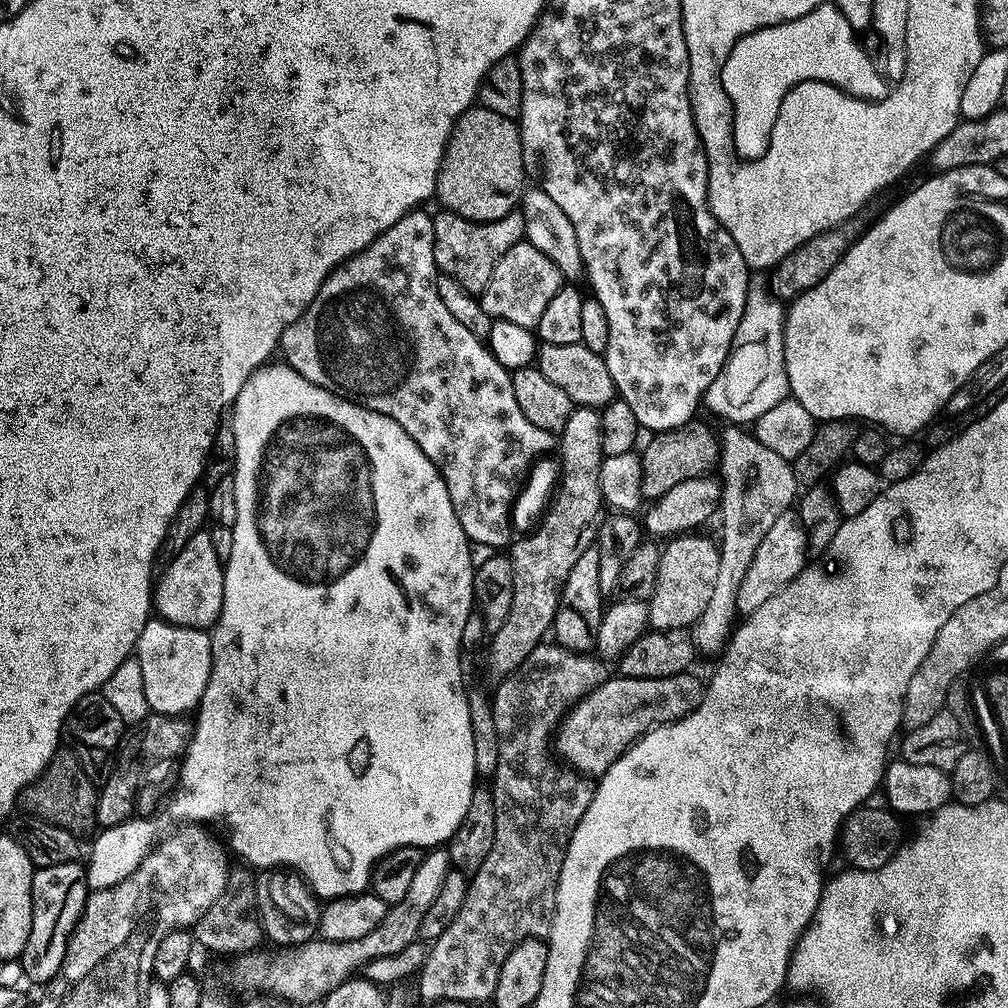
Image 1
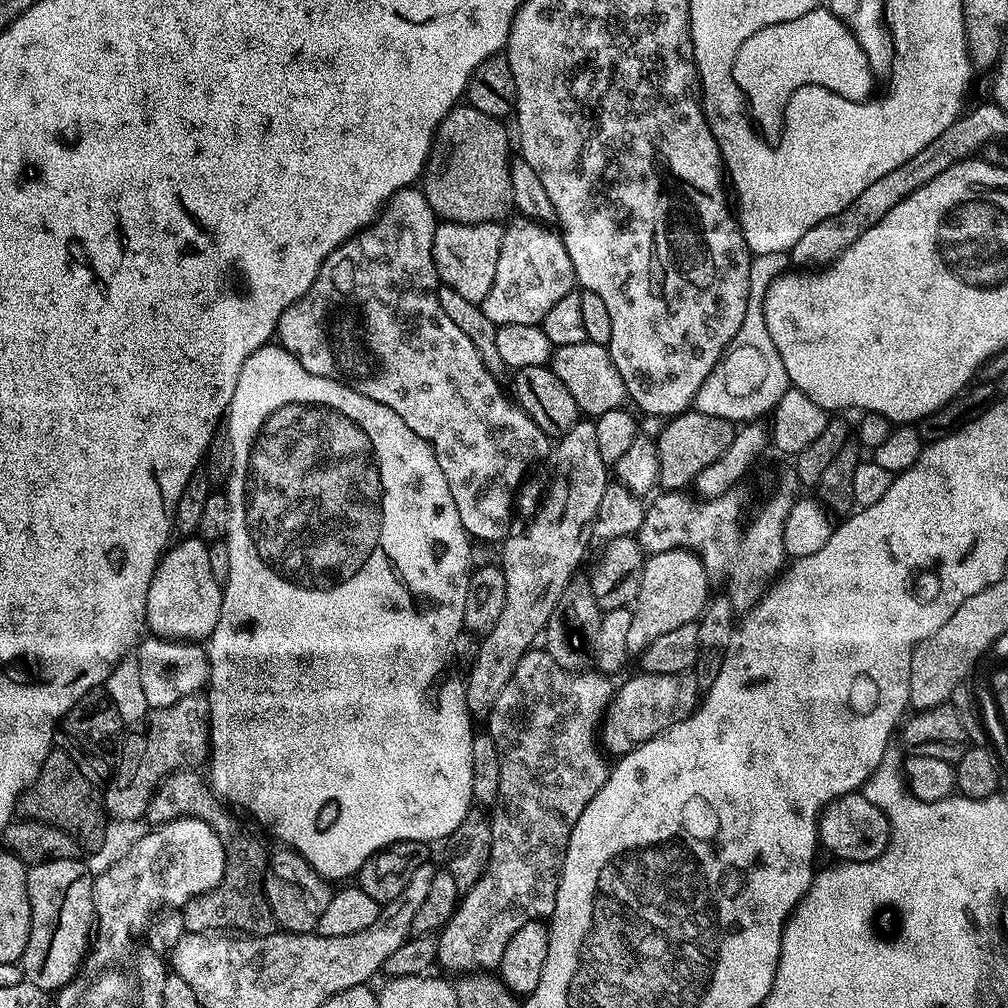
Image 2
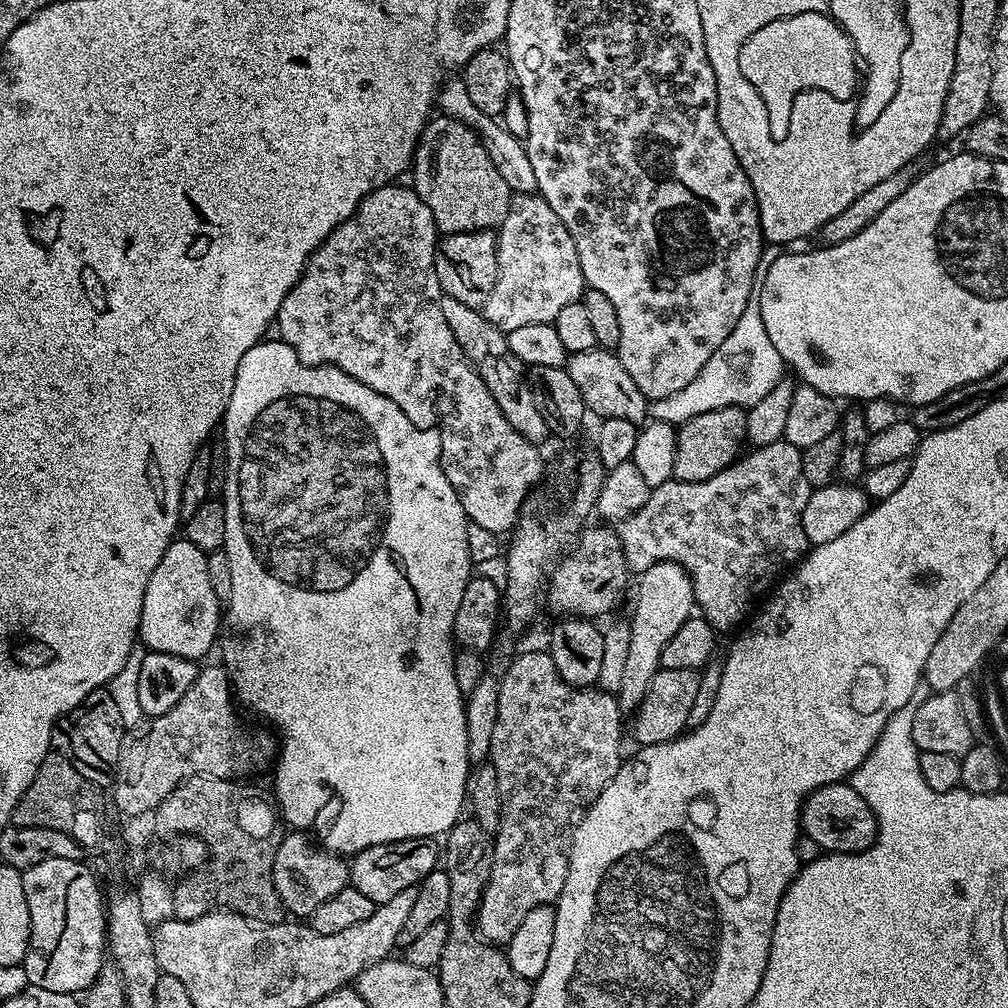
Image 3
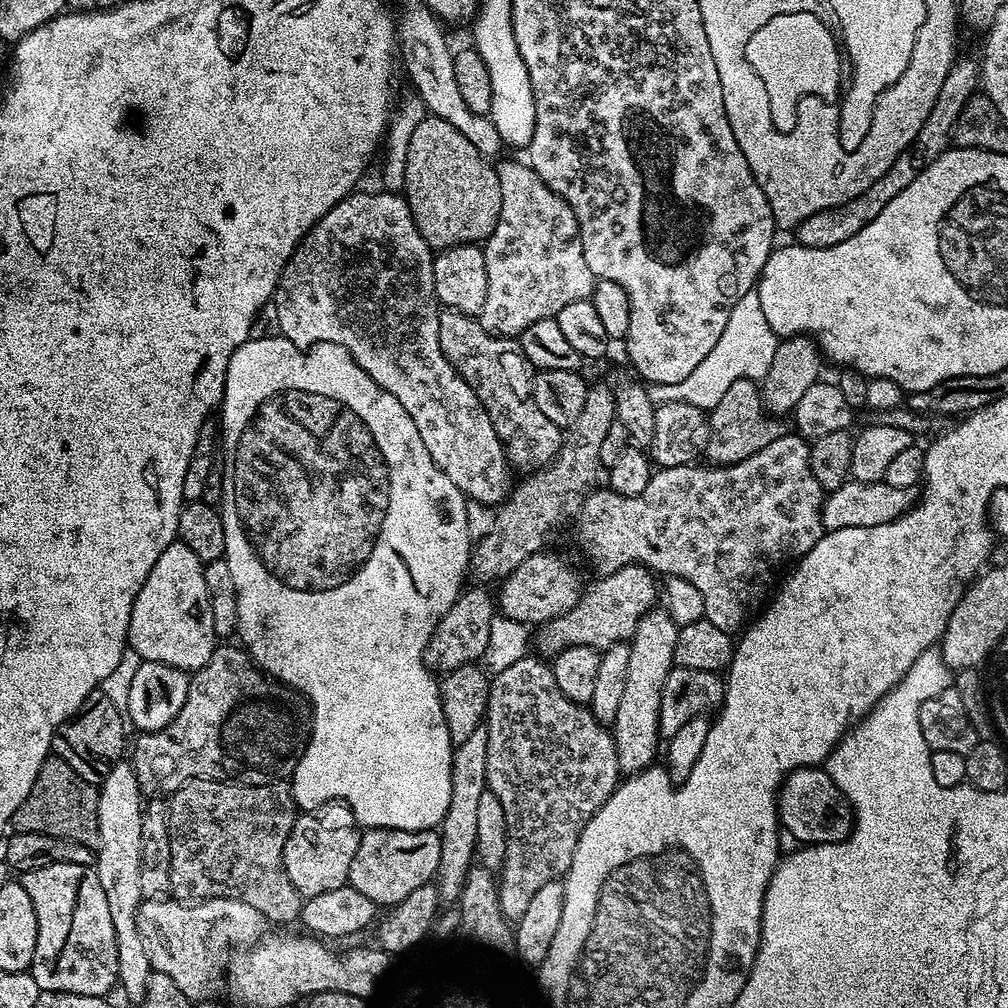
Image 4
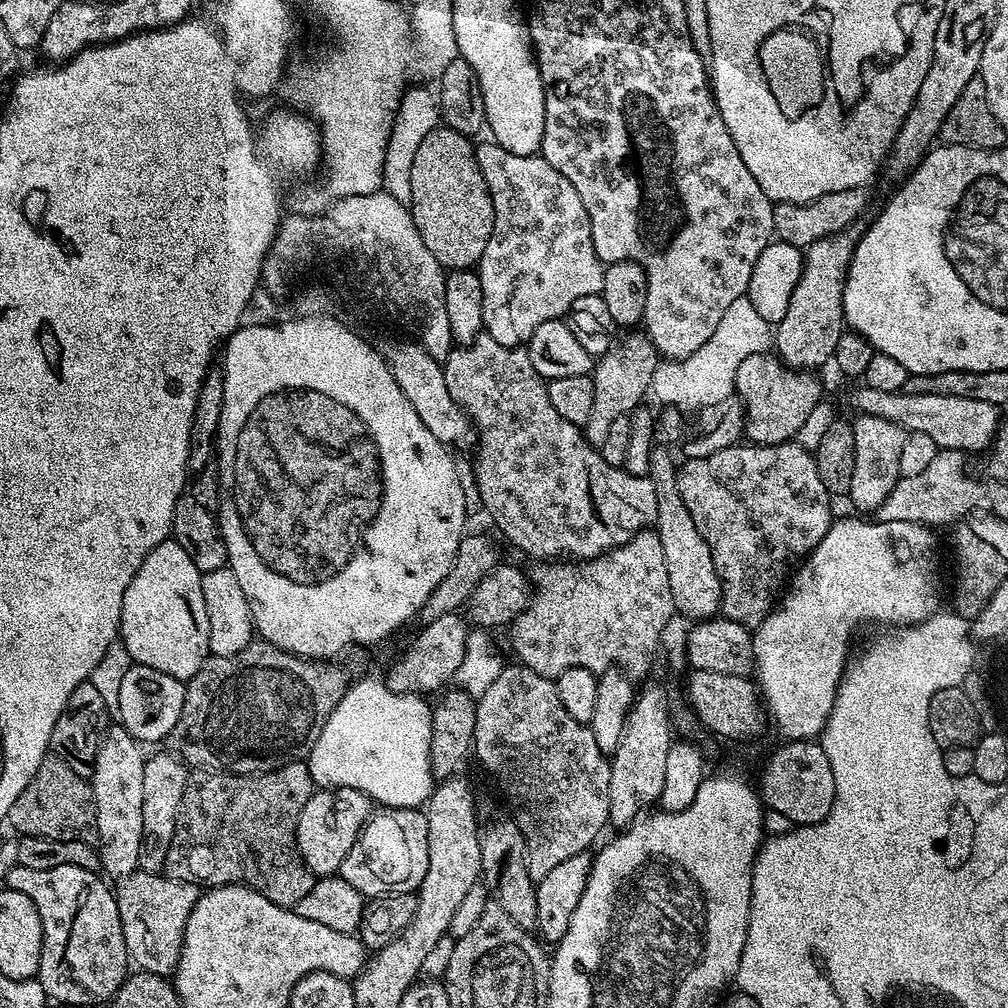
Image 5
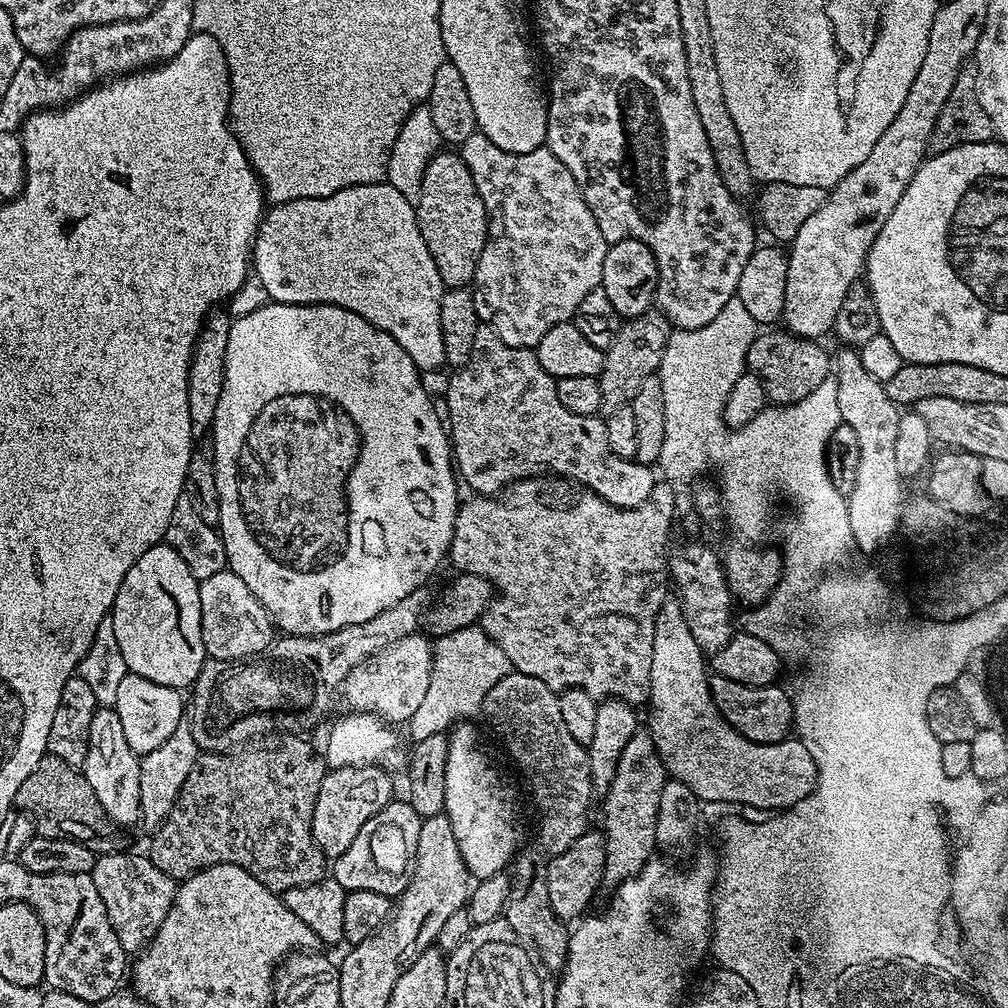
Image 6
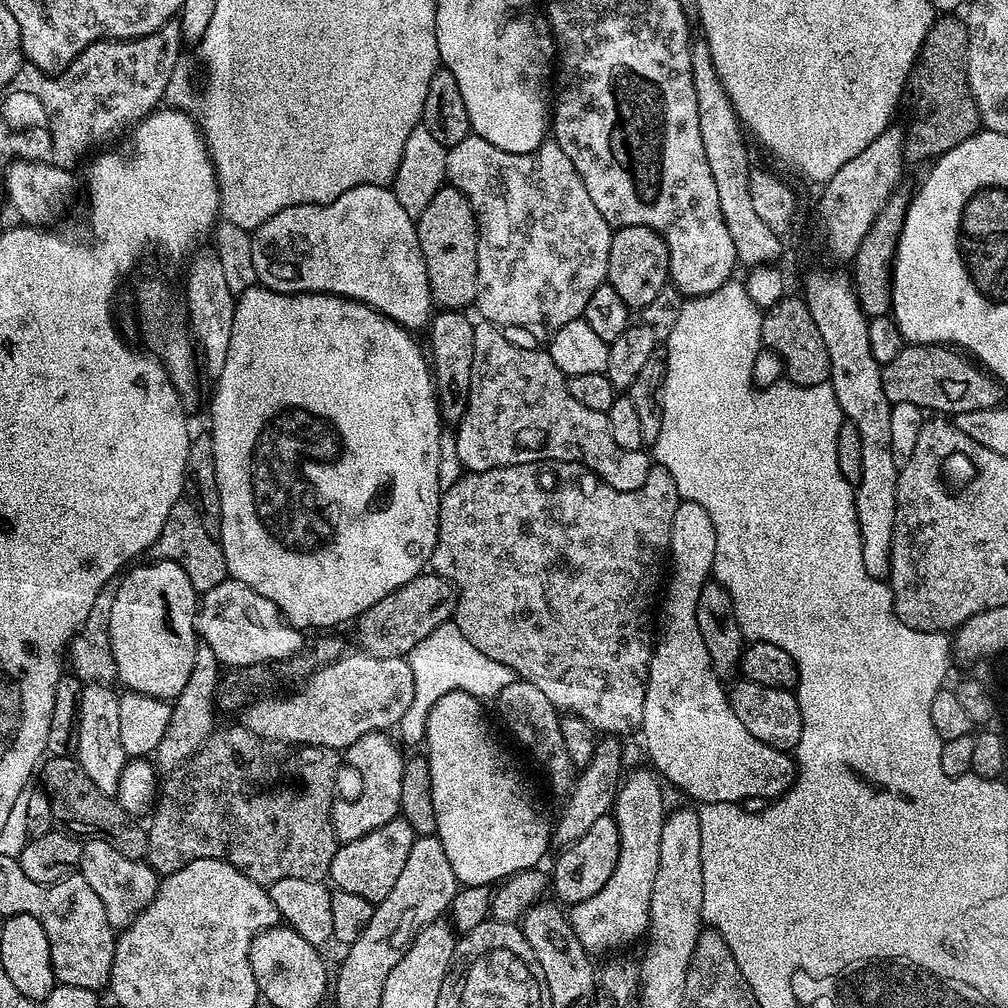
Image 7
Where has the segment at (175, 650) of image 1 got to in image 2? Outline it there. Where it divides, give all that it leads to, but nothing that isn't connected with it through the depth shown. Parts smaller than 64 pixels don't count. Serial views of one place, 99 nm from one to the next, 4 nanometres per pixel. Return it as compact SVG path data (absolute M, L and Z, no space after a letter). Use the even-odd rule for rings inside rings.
M152 634L141 639L138 655L142 670L142 688L146 690L149 709L165 708L182 698L197 695L208 683L208 653L199 643L170 640Z

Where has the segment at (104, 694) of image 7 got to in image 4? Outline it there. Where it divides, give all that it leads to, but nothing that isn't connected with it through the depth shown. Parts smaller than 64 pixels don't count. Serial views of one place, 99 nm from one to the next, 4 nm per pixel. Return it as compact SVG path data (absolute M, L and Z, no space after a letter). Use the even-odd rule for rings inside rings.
M117 762L105 774L98 791L98 826L100 827L100 846L96 852L94 865L98 882L106 890L106 902L110 905L110 918L114 922L114 932L118 942L118 984L130 999L143 1001L148 977L154 969L148 961L146 946L142 946L142 936L138 934L136 915L140 909L142 889L140 887L140 863L142 848L142 826L145 805L140 804L142 785L136 777L131 763Z

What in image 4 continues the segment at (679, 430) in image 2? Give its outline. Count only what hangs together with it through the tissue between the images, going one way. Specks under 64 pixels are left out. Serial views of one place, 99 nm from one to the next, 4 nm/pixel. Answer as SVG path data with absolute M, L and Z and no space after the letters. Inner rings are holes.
M751 379L736 380L726 394L712 409L707 417L706 423L709 434L706 441L707 463L715 466L717 464L733 464L742 458L750 458L758 450L770 446L779 436L785 435L786 428L780 425L779 419L773 418L766 411L763 399L758 395Z

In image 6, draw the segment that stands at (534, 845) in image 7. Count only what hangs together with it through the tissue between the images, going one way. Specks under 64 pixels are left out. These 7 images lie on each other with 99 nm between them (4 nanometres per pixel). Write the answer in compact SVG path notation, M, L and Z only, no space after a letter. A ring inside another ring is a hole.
M472 722L457 724L460 725L451 729L448 741L443 811L450 818L469 873L476 878L496 876L509 867L518 852L516 804L499 770L492 765L492 756L484 749L475 726Z

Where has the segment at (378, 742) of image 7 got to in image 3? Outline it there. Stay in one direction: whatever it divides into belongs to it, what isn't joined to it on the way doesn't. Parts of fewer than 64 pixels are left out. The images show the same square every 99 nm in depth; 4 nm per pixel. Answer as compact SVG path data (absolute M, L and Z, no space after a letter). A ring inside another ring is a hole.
M289 831L278 846L278 854L274 858L274 886L285 909L291 915L293 912L296 918L311 917L314 909L322 906L322 902L334 898L334 894L350 884L349 865L345 861L343 864L339 855L325 850L319 843L311 844L304 836L307 835L303 831Z

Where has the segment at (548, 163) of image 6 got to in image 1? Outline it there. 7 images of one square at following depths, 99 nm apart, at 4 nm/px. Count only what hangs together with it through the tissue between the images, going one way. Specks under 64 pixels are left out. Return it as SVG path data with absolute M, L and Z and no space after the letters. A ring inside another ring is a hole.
M521 242L510 246L510 250L506 250L506 254L502 254L502 258L498 258L498 266L494 266L494 274L490 274L490 282L486 282L484 291L479 293L478 299L480 305L486 310L486 314L493 320L515 322L518 326L526 326L535 330L542 318L542 313L546 311L550 298L554 298L554 294L558 294L561 286L562 277L558 266L554 266L554 262L550 262L550 258L546 258L546 254L542 254L542 250L538 250L530 243Z

